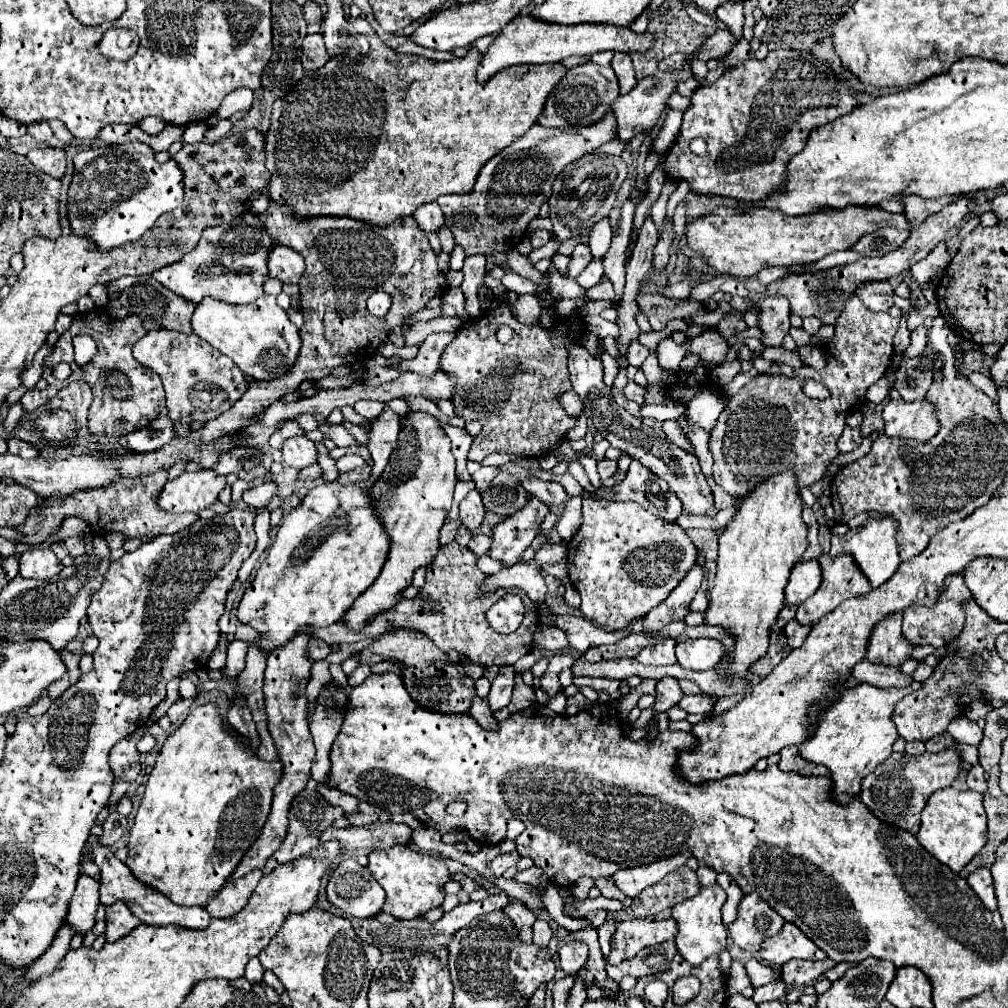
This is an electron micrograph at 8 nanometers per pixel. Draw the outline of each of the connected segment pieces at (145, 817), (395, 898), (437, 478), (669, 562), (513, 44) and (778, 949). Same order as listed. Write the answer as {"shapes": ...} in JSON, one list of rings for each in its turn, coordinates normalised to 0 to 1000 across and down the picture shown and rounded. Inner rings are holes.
{"shapes":[[[[213,696],[191,702],[184,716],[166,730],[128,825],[128,851],[124,857],[132,869],[182,899],[205,899],[205,893],[223,879],[223,873],[235,861],[241,847],[257,831],[269,804],[273,774],[281,766],[277,752],[269,756],[257,754],[249,732],[227,720],[215,704]]],[[[394,837],[384,843],[368,845],[364,861],[368,863],[368,867],[372,869],[372,873],[380,879],[380,883],[384,887],[384,893],[382,893],[384,899],[380,899],[380,905],[390,907],[392,911],[398,911],[398,913],[416,911],[424,903],[434,901],[441,891],[439,877],[445,873],[445,863],[443,863],[441,855],[434,849],[418,847],[418,845],[412,845],[410,841]],[[406,887],[408,887],[408,899],[396,899],[398,895],[402,895],[406,891]]],[[[406,405],[404,413],[398,415],[396,437],[394,437],[394,442],[392,442],[392,446],[390,446],[390,450],[386,454],[386,460],[384,460],[378,476],[374,480],[370,480],[370,486],[368,486],[370,500],[372,500],[376,512],[380,514],[382,526],[386,530],[386,534],[388,534],[388,548],[386,548],[384,560],[380,562],[380,565],[374,571],[374,575],[352,595],[348,605],[340,611],[342,617],[346,619],[346,623],[356,625],[372,609],[390,603],[394,591],[408,579],[410,567],[416,562],[428,560],[428,556],[434,552],[434,546],[436,546],[436,524],[439,522],[439,516],[441,516],[443,508],[447,506],[451,480],[453,480],[451,454],[449,454],[449,448],[447,448],[445,433],[441,431],[441,427],[438,425],[434,415],[430,415],[424,409],[412,409],[412,407]]],[[[578,496],[578,520],[563,542],[564,575],[576,589],[576,609],[604,625],[618,625],[654,601],[689,562],[691,544],[680,526],[662,516],[654,516],[630,498]]],[[[513,15],[499,28],[493,40],[479,54],[479,60],[473,69],[473,79],[481,81],[495,69],[509,63],[543,63],[543,62],[559,62],[564,56],[586,56],[590,52],[608,50],[608,52],[642,52],[650,44],[648,34],[638,32],[632,34],[624,26],[610,28],[608,24],[539,24],[527,15]]],[[[779,915],[777,923],[773,927],[769,927],[767,931],[761,931],[755,937],[751,950],[755,952],[755,956],[769,960],[769,958],[775,958],[787,950],[816,952],[820,948],[816,942],[809,940],[809,937],[805,937],[805,933],[801,933],[801,929],[793,921],[789,921],[789,917]]]]}

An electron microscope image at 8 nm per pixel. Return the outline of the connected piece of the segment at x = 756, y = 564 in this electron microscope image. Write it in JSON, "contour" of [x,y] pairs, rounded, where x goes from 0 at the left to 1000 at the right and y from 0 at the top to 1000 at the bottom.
{"contour":[[[775,468],[745,486],[741,496],[731,502],[729,514],[713,532],[711,569],[705,583],[699,617],[723,623],[729,633],[729,655],[711,659],[715,669],[739,671],[745,657],[755,653],[763,641],[763,623],[779,601],[777,583],[785,563],[795,556],[801,544],[801,520],[795,514],[797,496],[793,492],[789,468]]]}

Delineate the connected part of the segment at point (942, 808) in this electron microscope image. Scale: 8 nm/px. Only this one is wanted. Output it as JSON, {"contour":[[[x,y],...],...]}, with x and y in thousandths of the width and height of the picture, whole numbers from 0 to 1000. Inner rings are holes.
{"contour":[[[936,782],[930,784],[918,798],[914,806],[914,821],[910,825],[912,837],[926,847],[932,855],[941,859],[945,865],[953,865],[953,861],[977,839],[979,835],[979,812],[977,802],[973,798],[973,788],[965,784],[949,784]]]}

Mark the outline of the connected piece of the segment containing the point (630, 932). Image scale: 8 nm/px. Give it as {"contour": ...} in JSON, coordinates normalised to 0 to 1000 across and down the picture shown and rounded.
{"contour":[[[642,911],[614,915],[606,933],[604,956],[614,956],[616,952],[628,950],[636,940],[668,933],[670,929],[672,929],[672,917],[668,911],[656,915]]]}

